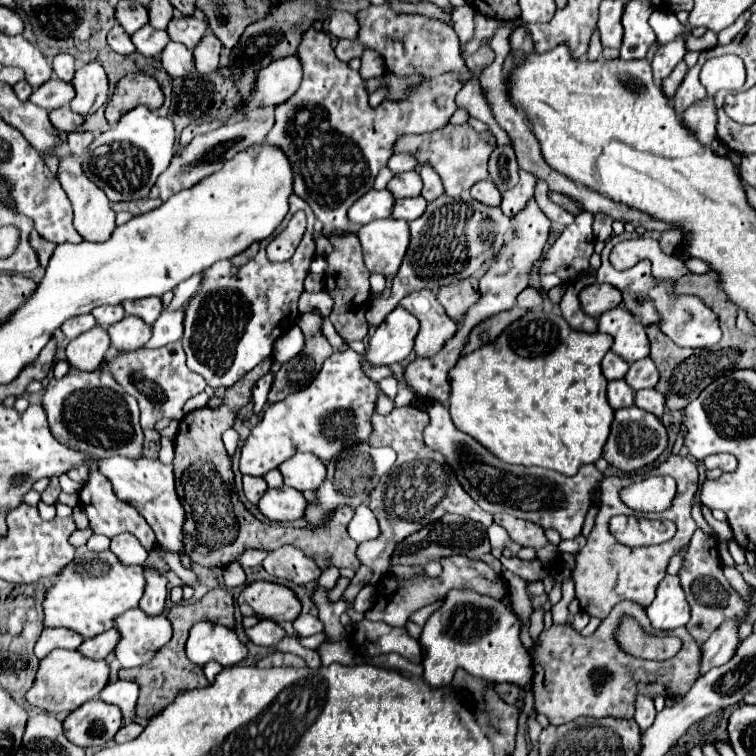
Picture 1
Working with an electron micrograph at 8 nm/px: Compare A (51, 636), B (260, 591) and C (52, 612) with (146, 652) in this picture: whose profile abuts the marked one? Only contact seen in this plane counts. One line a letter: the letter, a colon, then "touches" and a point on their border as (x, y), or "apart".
A: apart
B: apart
C: touches (121, 613)

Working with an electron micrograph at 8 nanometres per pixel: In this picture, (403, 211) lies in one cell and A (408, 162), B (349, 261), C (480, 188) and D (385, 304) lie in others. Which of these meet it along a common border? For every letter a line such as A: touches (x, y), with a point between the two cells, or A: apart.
A: apart
B: apart
C: apart
D: touches (420, 215)

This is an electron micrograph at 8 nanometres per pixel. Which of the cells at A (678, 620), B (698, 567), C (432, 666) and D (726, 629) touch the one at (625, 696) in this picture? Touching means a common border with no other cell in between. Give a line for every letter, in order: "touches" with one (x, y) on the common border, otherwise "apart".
A: touches (650, 622)
B: touches (691, 636)
C: touches (532, 673)
D: touches (699, 661)

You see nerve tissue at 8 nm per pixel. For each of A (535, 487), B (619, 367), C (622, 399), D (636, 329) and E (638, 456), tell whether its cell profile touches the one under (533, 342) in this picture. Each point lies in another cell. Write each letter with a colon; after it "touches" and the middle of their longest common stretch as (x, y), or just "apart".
A: touches (504, 460)
B: touches (601, 365)
C: touches (607, 397)
D: touches (609, 334)
E: touches (609, 433)

